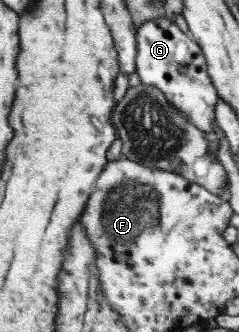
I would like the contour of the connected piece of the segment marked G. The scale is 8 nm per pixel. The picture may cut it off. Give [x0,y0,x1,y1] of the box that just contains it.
[136,17,221,159]

